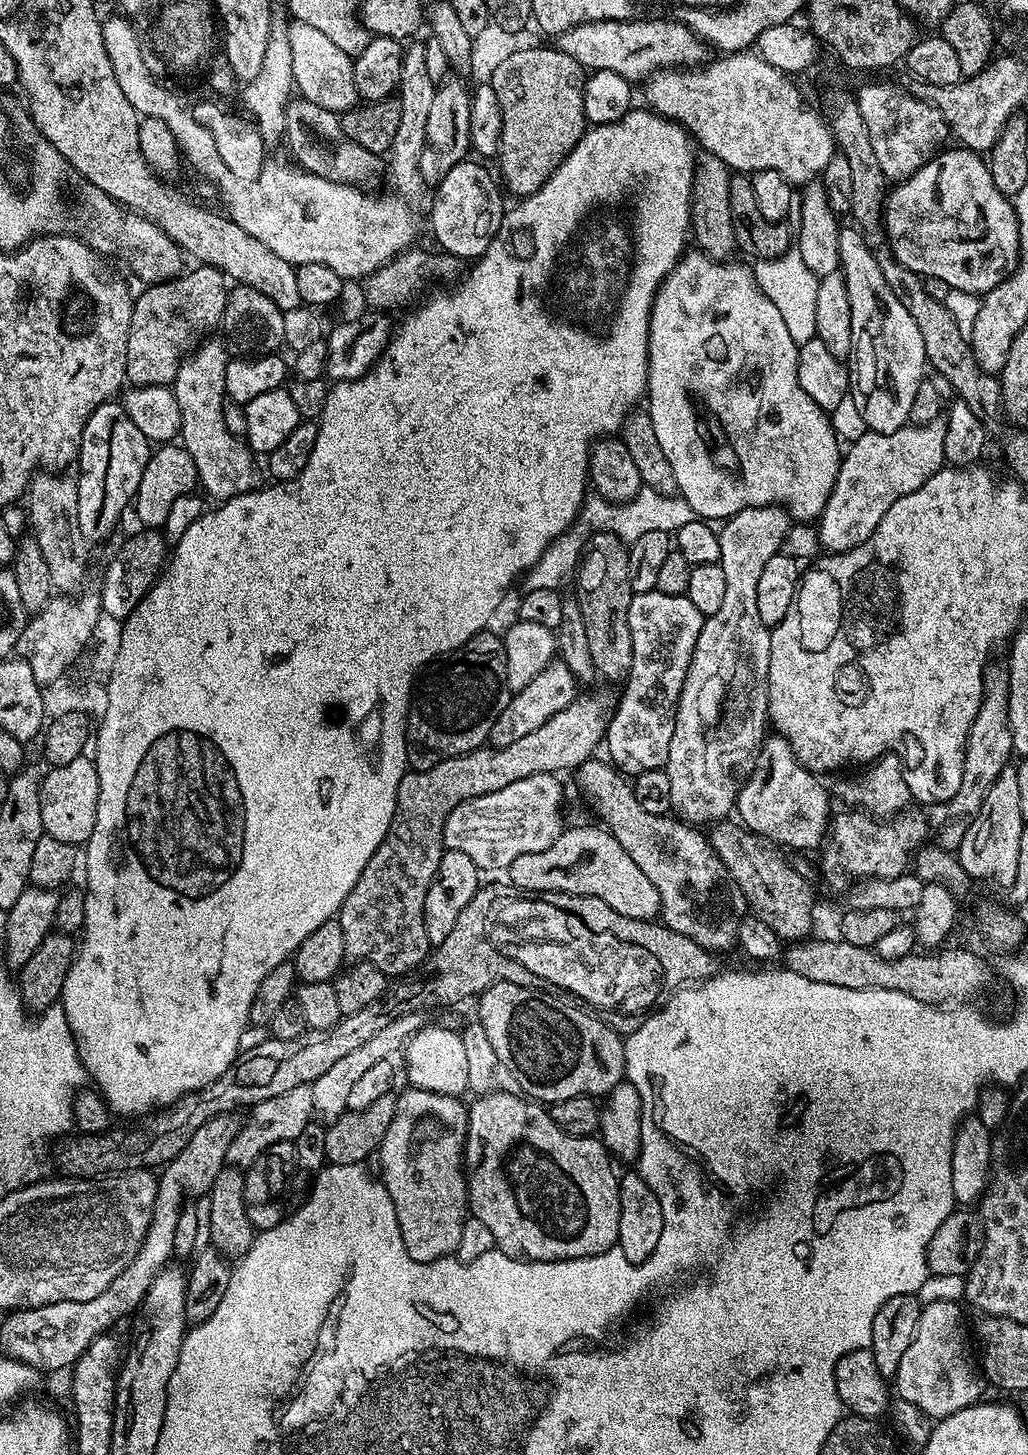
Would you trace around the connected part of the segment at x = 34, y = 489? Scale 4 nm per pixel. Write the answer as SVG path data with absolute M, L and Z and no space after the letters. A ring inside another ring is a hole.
M52 470L37 471L28 483L26 509L31 535L35 536L38 547L46 557L46 566L50 566L53 589L60 594L72 594L84 580L90 544L84 539L82 530L78 530L78 486L71 475L64 475L68 474L57 474Z

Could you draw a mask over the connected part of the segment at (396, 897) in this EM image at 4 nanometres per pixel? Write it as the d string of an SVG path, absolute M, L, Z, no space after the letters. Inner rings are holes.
M610 693L580 694L566 710L558 710L554 718L542 722L534 734L525 734L514 746L476 748L461 756L451 756L432 768L405 772L398 786L390 830L386 830L386 838L382 838L370 862L366 862L358 882L354 882L354 890L350 890L338 913L342 934L346 934L347 959L369 960L389 978L415 973L430 955L424 921L426 890L430 890L438 862L446 851L444 823L450 810L470 798L502 790L502 786L510 786L518 778L579 768L582 762L597 755L599 744L601 747L605 743L613 711L614 696Z

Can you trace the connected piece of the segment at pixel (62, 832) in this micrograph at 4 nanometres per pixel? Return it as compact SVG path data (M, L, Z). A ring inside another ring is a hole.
M87 755L66 762L66 766L49 767L40 782L40 809L45 833L58 842L77 846L87 845L90 834L94 834L94 822L98 814L98 770Z

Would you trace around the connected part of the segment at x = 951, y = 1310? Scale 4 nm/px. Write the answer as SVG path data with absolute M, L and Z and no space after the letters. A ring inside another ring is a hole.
M952 1300L927 1301L920 1309L914 1342L896 1371L895 1395L918 1406L929 1418L943 1418L977 1403L984 1388L986 1381L974 1355L969 1325L964 1325L963 1310Z

